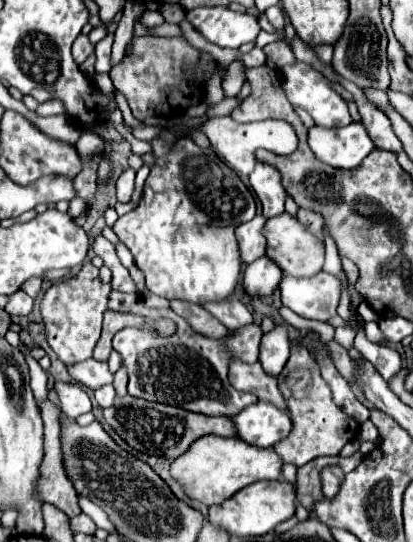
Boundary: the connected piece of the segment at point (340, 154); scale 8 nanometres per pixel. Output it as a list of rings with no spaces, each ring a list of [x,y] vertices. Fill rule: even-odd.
[[[351,123],[337,129],[313,125],[309,129],[309,147],[319,161],[331,167],[351,169],[373,151],[373,141],[367,137],[361,123]]]

